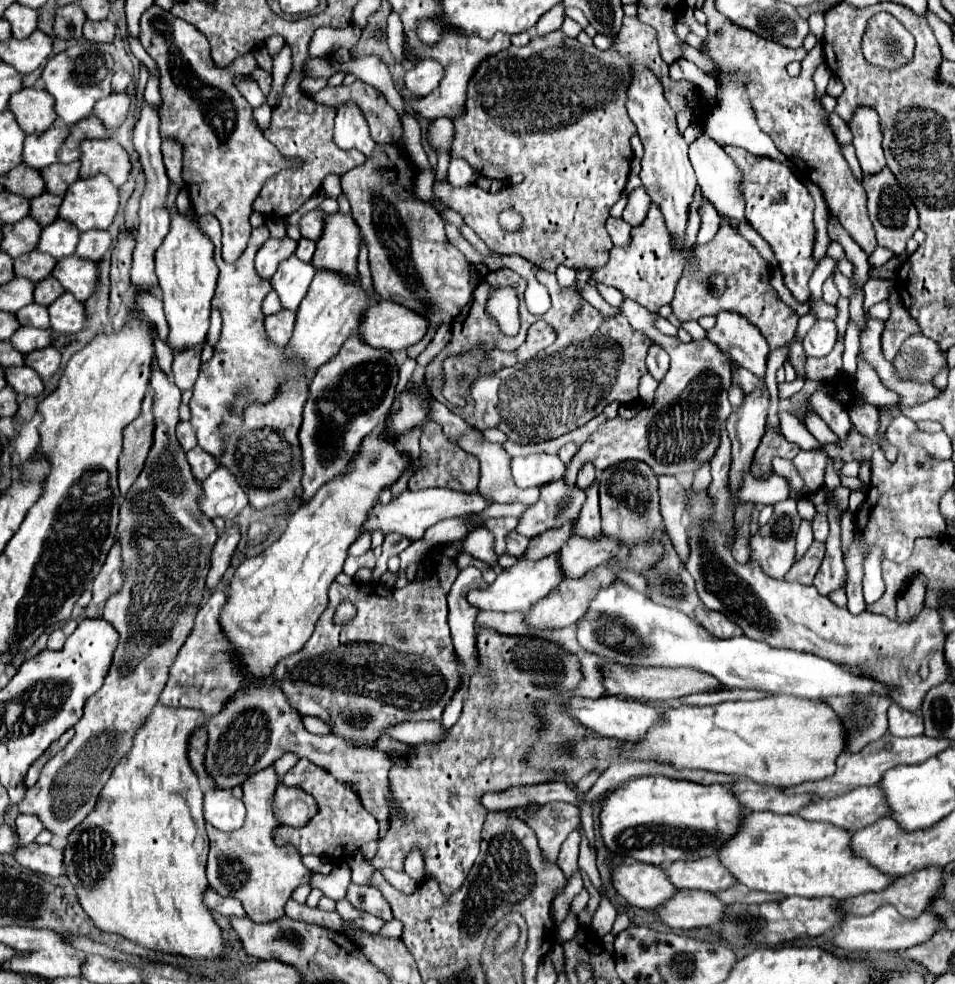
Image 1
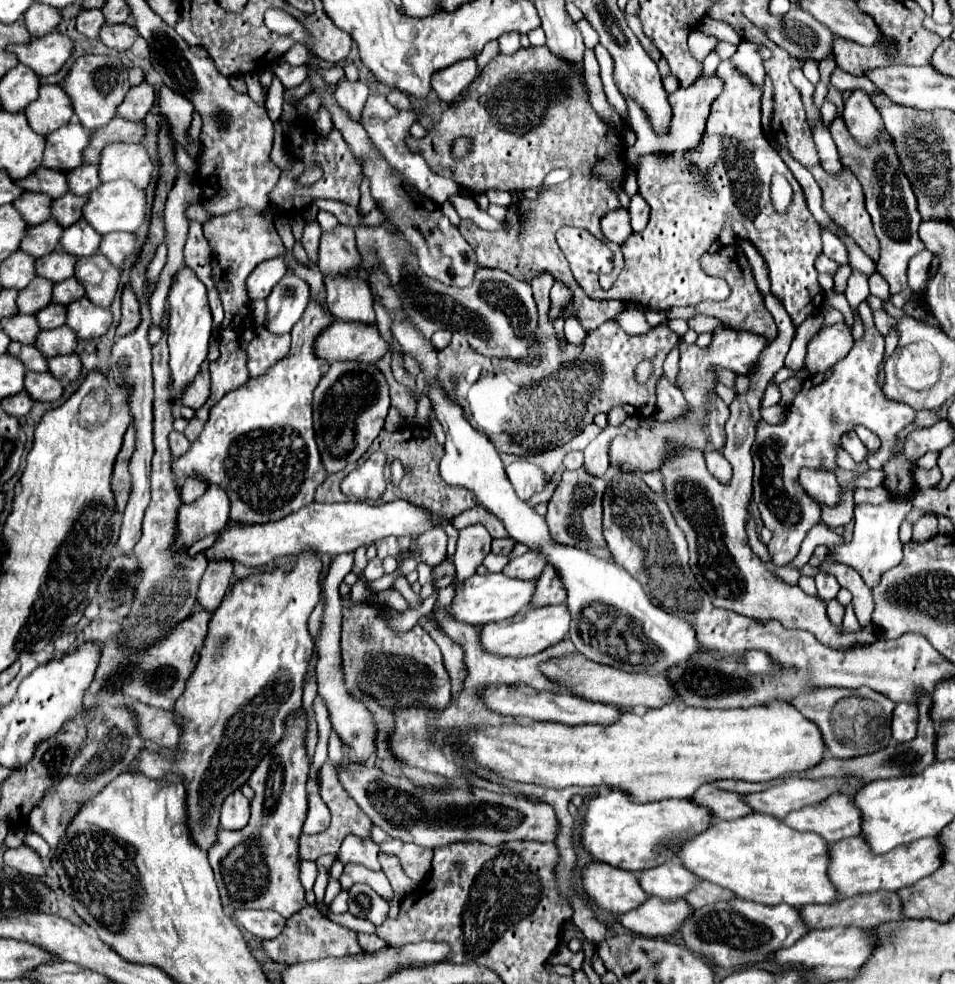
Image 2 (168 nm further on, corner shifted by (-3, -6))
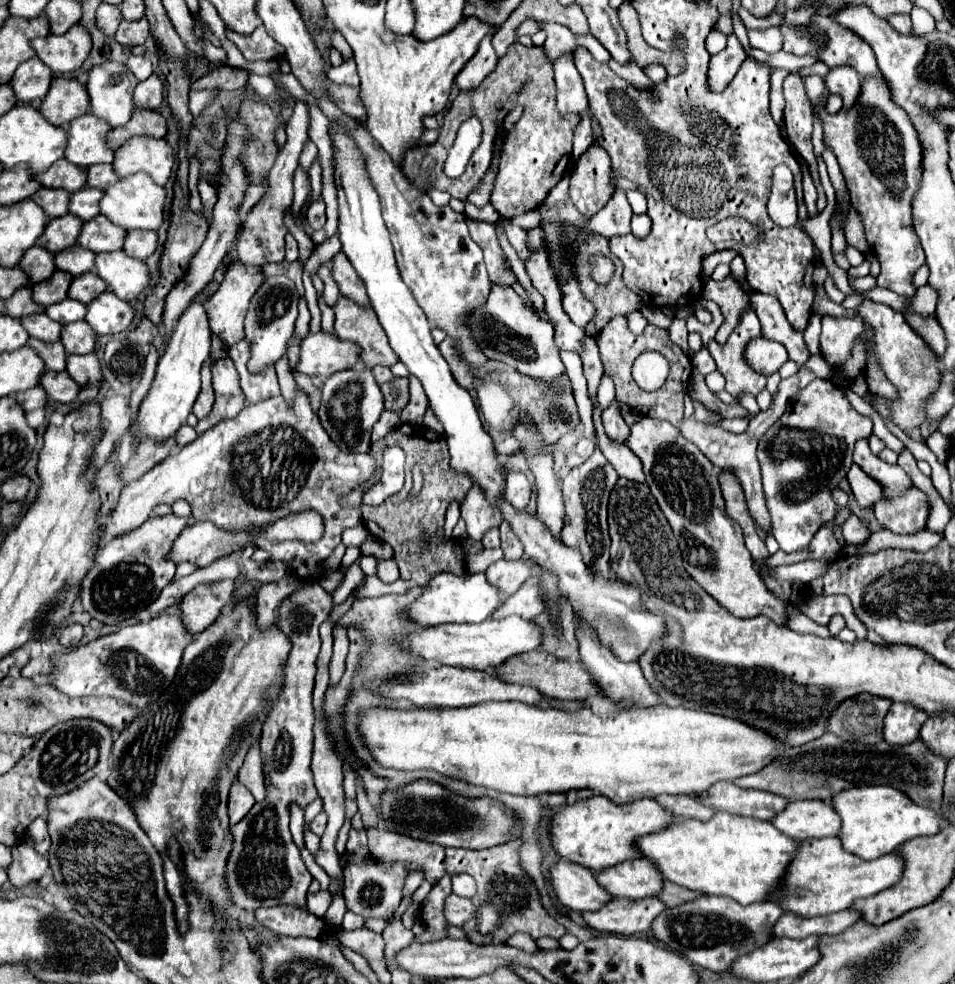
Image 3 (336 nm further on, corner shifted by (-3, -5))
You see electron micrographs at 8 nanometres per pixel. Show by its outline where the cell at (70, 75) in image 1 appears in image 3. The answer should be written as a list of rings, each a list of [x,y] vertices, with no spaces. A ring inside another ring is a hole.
[[[104,62],[88,74],[90,112],[108,120],[114,128],[124,126],[136,112],[134,88],[138,80],[120,62]]]

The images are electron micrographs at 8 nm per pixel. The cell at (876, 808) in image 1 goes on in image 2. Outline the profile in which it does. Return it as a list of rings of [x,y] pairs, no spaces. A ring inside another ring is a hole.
[[[836,793],[822,805],[788,813],[784,823],[796,831],[818,833],[832,845],[844,837],[860,835],[862,815],[852,797]]]

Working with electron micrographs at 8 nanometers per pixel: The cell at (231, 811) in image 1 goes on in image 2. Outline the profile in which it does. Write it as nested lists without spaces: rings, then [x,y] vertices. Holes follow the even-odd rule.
[[[240,791],[230,793],[220,809],[220,827],[228,831],[244,829],[248,819],[250,819],[250,801]]]

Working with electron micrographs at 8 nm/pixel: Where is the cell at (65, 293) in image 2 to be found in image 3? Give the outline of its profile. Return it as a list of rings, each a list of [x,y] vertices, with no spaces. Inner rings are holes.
[[[94,272],[80,274],[70,284],[70,298],[82,300],[82,304],[90,304],[106,288],[108,288],[108,284],[98,274],[94,274]]]

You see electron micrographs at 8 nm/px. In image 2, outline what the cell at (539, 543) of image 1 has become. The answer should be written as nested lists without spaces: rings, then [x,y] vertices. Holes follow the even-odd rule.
[[[526,551],[524,555],[512,557],[510,563],[504,567],[504,575],[508,577],[520,577],[520,579],[538,579],[544,565],[546,557],[540,557],[542,553],[538,551]]]

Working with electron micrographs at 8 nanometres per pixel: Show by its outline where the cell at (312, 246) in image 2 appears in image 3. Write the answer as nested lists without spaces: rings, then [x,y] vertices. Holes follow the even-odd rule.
[[[322,198],[310,204],[306,216],[308,216],[308,222],[310,222],[310,226],[314,230],[320,230],[324,226],[324,222],[326,222],[326,212],[324,210],[326,210],[326,206],[324,206],[324,200]]]

